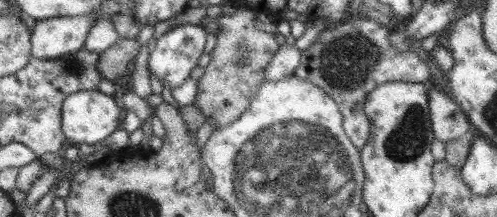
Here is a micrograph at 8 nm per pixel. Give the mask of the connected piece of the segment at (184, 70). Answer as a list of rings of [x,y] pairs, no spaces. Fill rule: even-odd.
[[[191,23],[163,33],[155,40],[149,55],[150,74],[154,74],[170,89],[183,84],[203,54],[205,37],[205,29]]]

